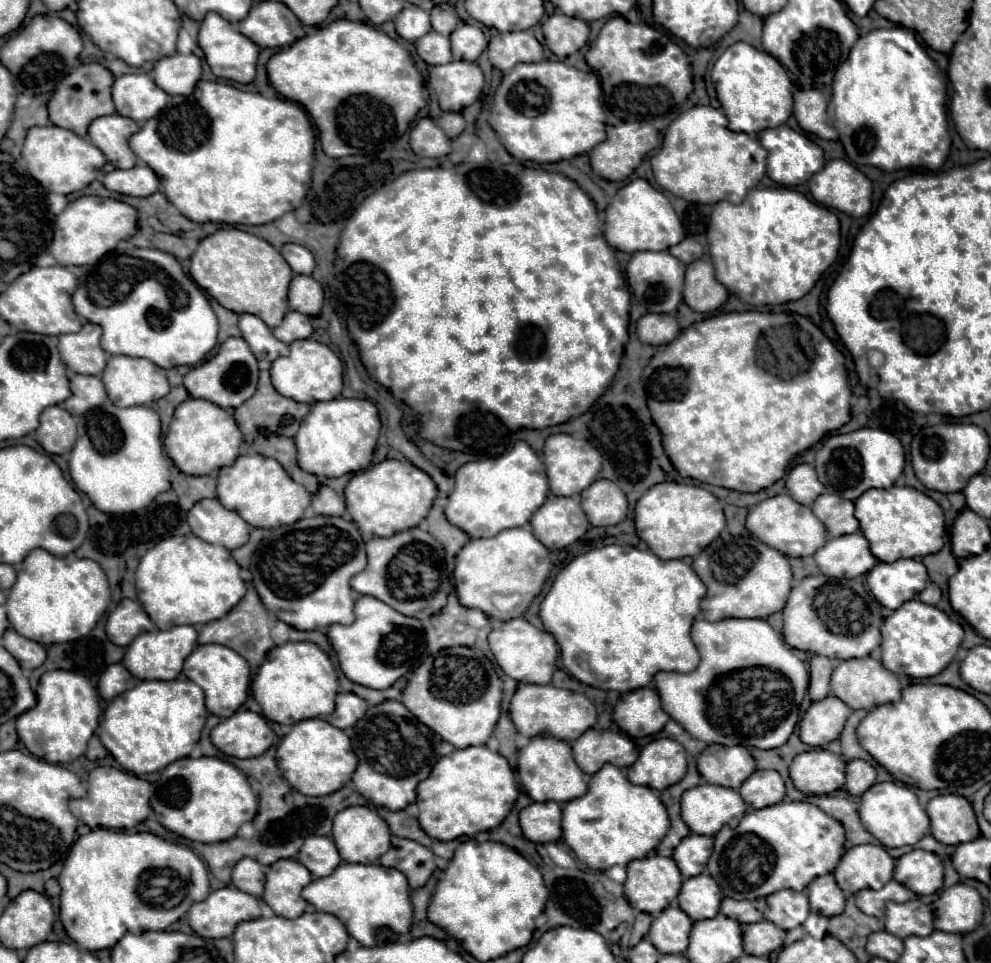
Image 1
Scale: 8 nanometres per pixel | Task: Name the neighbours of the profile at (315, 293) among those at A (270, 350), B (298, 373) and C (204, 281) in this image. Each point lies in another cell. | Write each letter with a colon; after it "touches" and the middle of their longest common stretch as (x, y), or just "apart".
A: apart
B: apart
C: touches (287, 292)

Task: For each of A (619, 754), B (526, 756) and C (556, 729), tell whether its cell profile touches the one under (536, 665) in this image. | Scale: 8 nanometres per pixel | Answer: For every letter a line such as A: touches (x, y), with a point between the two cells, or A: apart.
A: apart
B: apart
C: touches (534, 683)

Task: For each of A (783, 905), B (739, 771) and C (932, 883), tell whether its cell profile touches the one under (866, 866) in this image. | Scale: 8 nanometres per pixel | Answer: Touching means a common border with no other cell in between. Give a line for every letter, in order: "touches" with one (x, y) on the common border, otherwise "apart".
A: apart
B: apart
C: touches (893, 869)

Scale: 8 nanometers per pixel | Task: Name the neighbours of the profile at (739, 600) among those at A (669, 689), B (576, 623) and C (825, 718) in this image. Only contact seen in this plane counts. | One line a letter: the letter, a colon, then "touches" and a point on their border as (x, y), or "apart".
A: touches (732, 617)
B: touches (702, 583)
C: apart

